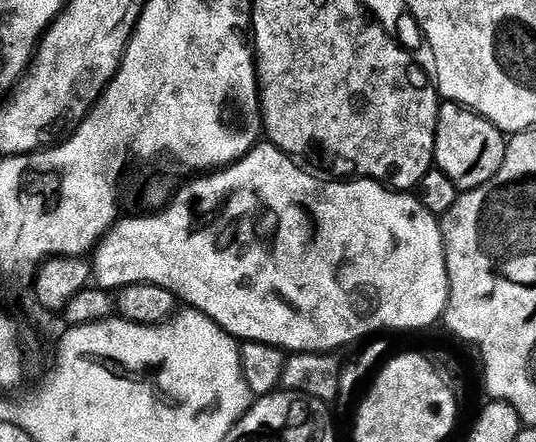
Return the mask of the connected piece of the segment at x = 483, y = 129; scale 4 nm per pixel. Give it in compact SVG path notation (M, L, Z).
M445 103L441 106L441 114L437 120L437 138L435 139L435 165L449 176L448 184L461 191L478 189L490 184L496 178L497 172L505 166L505 150L507 148L506 134L496 129L486 117L480 117L472 109L463 105Z

